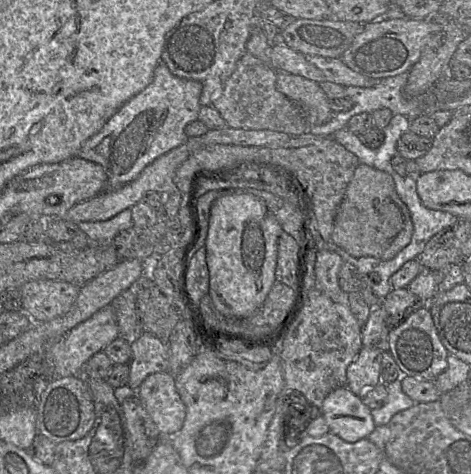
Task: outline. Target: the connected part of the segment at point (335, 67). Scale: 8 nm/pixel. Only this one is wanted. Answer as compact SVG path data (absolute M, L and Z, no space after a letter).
M314 55L307 56L307 58L323 72L326 81L340 84L344 87L372 87L381 81L381 79L371 78L352 70L340 58Z

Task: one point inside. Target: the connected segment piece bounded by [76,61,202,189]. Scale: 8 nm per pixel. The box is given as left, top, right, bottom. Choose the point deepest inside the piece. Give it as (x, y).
(151, 123)

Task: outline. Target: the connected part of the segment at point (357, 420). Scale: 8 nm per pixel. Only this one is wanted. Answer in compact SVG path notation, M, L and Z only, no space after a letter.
M339 387L325 397L321 415L329 432L349 443L367 438L376 427L371 409L347 387Z

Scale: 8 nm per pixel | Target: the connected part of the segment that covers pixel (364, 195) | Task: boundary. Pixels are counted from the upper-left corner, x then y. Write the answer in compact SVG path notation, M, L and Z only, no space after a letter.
M359 164L335 216L331 242L354 257L393 259L411 241L413 223L390 174Z

